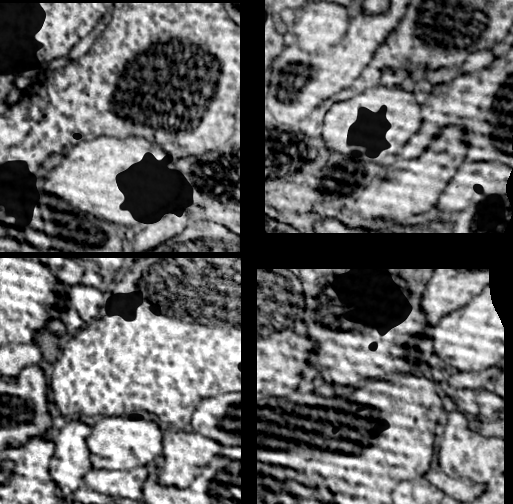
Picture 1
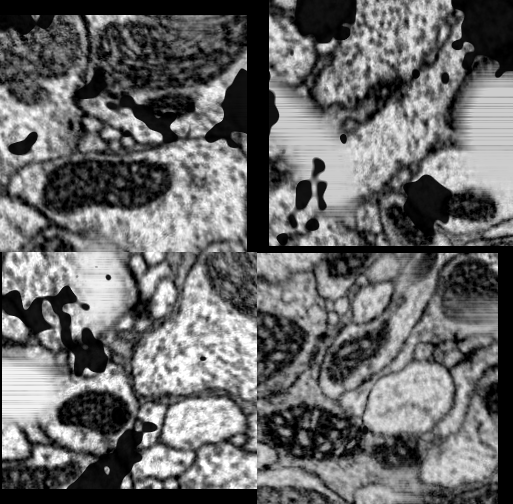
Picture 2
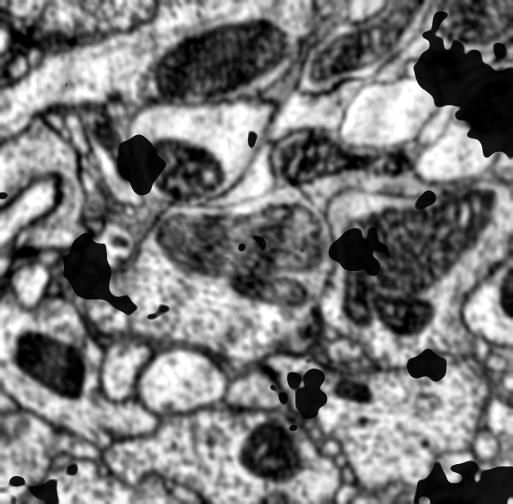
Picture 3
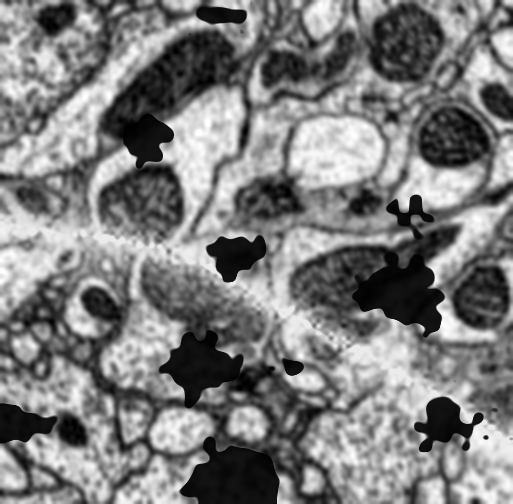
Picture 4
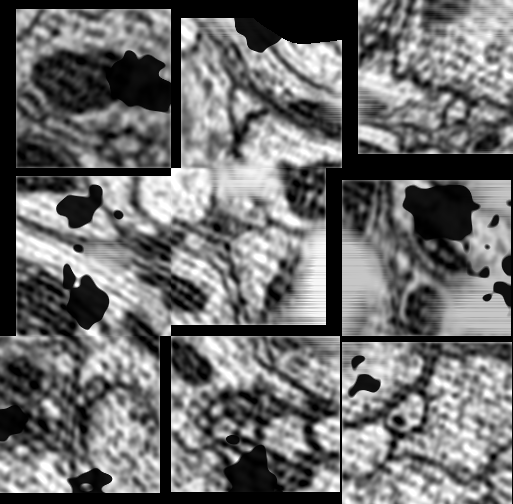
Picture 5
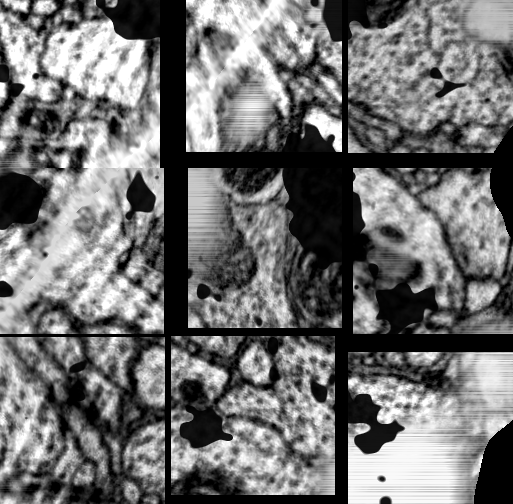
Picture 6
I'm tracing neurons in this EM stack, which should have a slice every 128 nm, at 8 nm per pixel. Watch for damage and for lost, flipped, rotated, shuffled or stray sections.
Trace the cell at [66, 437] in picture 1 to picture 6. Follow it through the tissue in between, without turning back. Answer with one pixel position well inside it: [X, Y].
[256, 367]

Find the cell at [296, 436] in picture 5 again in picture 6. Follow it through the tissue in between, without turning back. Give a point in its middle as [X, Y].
[108, 350]

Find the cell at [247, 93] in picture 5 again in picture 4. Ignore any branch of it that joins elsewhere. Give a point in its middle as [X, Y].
[300, 71]

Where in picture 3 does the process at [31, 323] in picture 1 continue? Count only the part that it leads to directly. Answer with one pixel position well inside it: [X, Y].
[6, 173]

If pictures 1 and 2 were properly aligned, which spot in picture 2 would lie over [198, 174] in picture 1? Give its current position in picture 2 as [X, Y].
[261, 430]

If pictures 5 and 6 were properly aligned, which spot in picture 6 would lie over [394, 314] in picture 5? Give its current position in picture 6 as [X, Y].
[284, 258]

